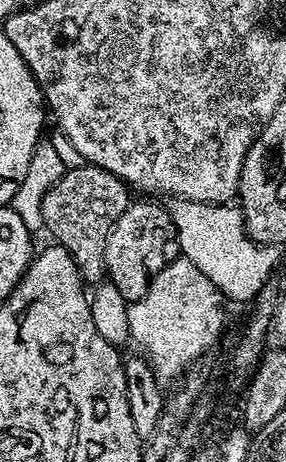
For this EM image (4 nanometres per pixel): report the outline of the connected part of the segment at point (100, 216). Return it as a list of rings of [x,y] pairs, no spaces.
[[[82,164],[82,169],[73,169],[64,174],[57,184],[47,191],[43,199],[44,232],[50,233],[52,240],[61,245],[75,259],[82,281],[105,281],[107,274],[104,251],[108,235],[115,227],[116,220],[127,211],[131,194],[130,186],[111,175],[98,165]]]

